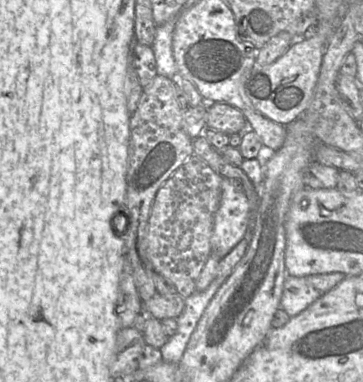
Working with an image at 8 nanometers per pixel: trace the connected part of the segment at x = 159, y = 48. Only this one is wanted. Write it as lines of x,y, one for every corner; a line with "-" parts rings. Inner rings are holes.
177,16
171,18
164,24
157,26
152,44
157,74
172,78
177,72
173,56
172,37

